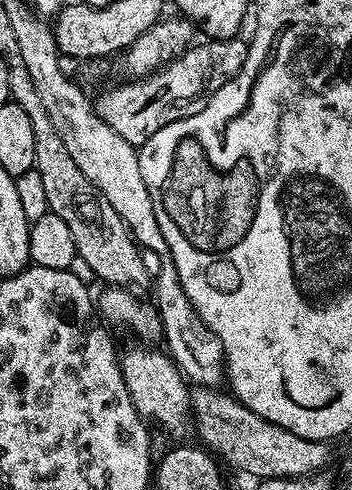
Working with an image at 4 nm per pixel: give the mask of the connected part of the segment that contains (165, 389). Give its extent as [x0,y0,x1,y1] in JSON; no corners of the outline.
[120,345,192,441]

